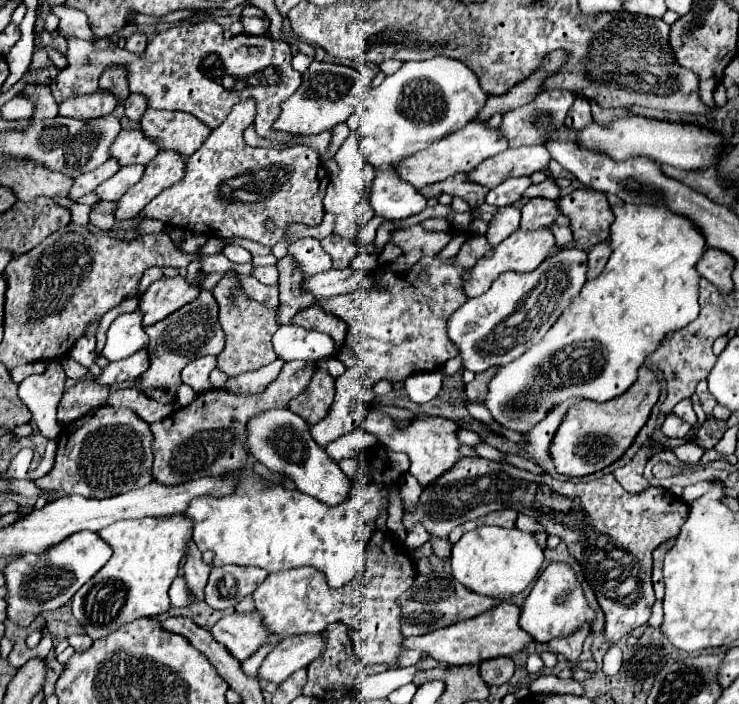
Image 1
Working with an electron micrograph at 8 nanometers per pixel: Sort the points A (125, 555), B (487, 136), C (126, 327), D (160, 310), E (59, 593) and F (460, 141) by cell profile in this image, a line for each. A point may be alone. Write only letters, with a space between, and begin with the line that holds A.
A
B F
C
D
E

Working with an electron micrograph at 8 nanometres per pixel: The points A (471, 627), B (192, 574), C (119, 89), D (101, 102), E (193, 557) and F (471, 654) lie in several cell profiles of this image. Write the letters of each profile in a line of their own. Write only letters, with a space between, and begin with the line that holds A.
A F
B E
C
D

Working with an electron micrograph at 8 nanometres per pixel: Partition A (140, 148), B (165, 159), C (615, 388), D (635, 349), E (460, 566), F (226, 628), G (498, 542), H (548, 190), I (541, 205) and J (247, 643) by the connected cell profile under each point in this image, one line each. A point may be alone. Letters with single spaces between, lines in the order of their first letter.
A
B
C D
E G
F J
H
I

